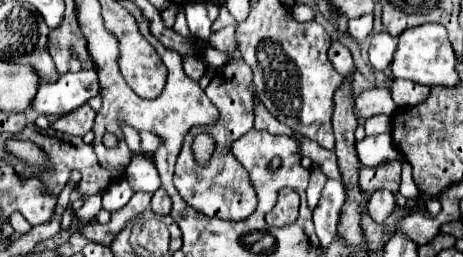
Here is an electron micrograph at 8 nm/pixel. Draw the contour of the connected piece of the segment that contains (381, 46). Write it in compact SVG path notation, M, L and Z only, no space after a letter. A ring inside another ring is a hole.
M378 32L370 42L370 64L374 70L388 70L396 52L396 38L388 32Z

